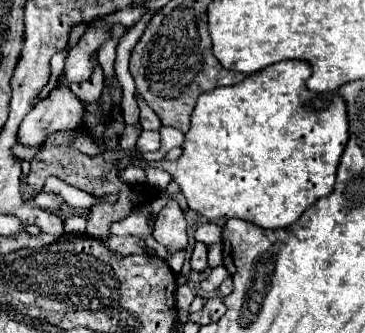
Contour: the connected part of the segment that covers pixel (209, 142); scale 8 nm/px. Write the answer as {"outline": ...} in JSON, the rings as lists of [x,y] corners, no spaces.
{"outline":[[[279,61],[249,75],[239,85],[217,87],[203,93],[197,99],[193,111],[191,131],[185,135],[187,139],[183,143],[183,157],[177,161],[134,158],[131,164],[169,171],[173,181],[179,183],[187,205],[209,221],[241,217],[265,229],[281,229],[293,225],[305,213],[305,209],[333,191],[335,171],[349,141],[349,117],[345,99],[337,91],[309,91],[305,83],[311,73],[313,69],[307,61]]]}

